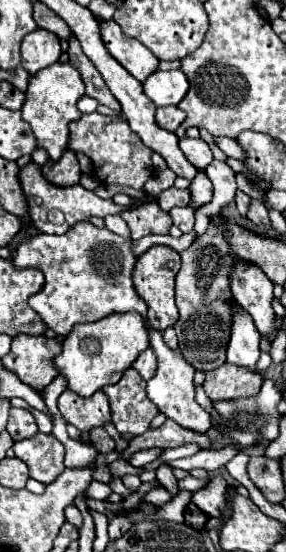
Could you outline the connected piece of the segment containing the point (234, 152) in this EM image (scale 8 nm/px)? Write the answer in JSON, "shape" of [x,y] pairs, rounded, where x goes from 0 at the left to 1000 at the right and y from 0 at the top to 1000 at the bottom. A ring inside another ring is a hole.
{"shape":[[[748,250],[755,254],[755,261],[762,261],[762,268],[797,283],[797,286],[818,286],[818,290],[853,290],[853,279],[860,275],[846,275],[846,268],[832,268],[832,257],[825,254],[804,254],[804,250]]]}

